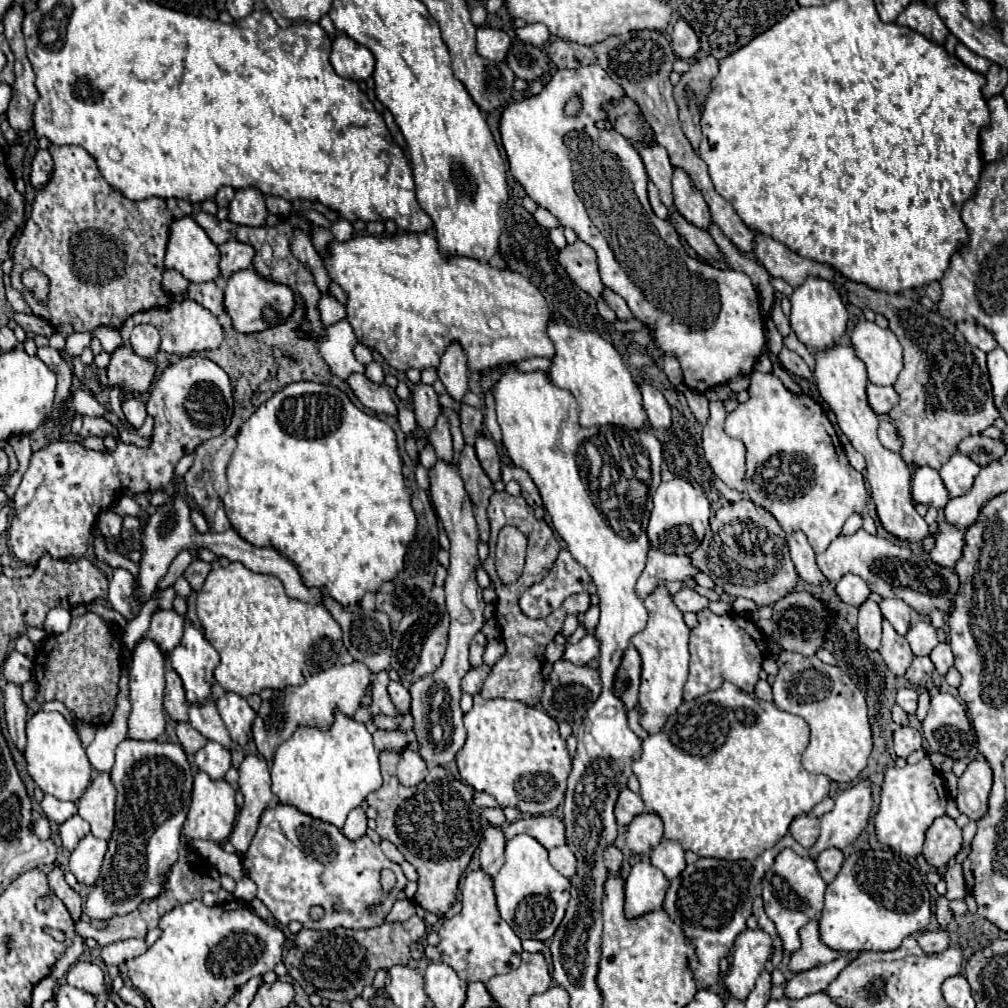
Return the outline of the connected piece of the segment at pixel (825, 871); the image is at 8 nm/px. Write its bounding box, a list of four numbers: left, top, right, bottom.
[817,848,843,884]

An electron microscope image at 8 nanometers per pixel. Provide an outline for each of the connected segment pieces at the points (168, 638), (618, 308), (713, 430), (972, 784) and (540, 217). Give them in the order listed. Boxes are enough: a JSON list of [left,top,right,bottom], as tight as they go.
[[147,608,185,654],[603,290,633,322],[703,402,745,492],[957,760,993,820],[535,208,559,228]]

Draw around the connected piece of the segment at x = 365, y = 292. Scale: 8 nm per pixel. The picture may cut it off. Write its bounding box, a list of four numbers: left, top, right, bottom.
[325,234,561,372]

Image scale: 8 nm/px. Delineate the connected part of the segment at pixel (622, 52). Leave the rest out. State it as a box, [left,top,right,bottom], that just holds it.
[545,30,753,252]

